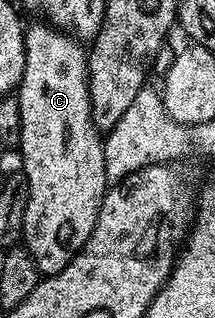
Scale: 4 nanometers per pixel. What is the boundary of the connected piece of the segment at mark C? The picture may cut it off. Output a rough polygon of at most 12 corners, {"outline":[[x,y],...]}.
{"outline":[[24,32],[23,246],[41,276],[86,245],[110,184],[88,56]]}

